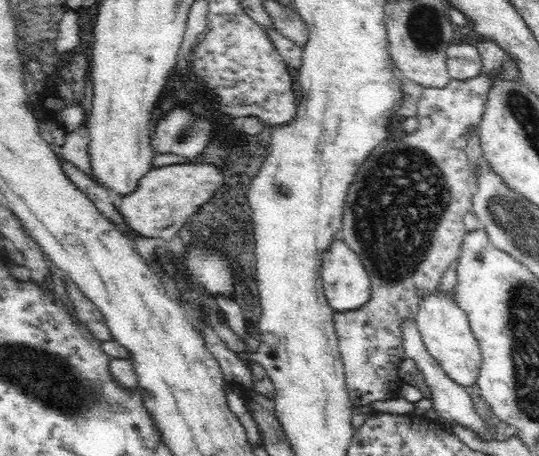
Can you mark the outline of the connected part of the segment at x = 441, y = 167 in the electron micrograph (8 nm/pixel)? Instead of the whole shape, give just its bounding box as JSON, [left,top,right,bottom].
[332,77,492,407]

